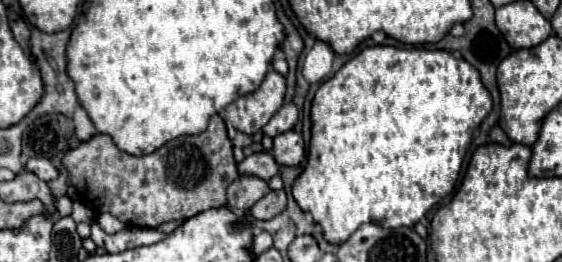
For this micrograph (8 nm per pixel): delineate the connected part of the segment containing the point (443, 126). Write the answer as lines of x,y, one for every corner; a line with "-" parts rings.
377,45
367,47
359,55
355,55
351,61
347,61
331,79
327,79
313,97
311,107
311,143
307,153
307,165
303,173
295,179
291,193
293,199
299,201
299,207
313,217
313,221
321,227
323,237
327,243
341,245
349,239
349,235
359,229
363,223
377,223
381,227
413,227
433,205
437,205
443,197
447,197
459,177
463,157
469,149
473,129
489,115
491,111
491,97
489,91
483,87
481,77
477,69
473,69
465,59
455,59
449,51
427,51
427,49
401,49
391,45

